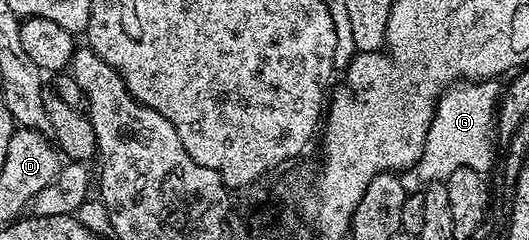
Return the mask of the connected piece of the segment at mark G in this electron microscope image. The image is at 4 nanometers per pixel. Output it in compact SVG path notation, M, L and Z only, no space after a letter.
M462 80L454 82L437 99L437 110L427 132L421 159L415 167L415 173L422 178L422 183L447 180L451 172L459 172L459 168L489 172L493 166L495 115L499 103L497 85L493 80Z

